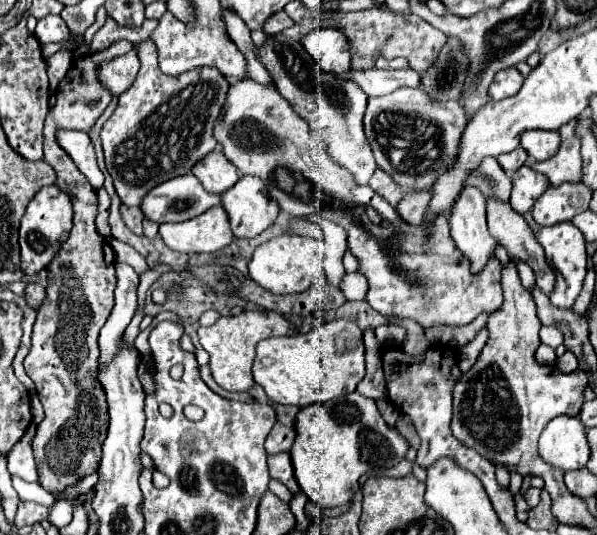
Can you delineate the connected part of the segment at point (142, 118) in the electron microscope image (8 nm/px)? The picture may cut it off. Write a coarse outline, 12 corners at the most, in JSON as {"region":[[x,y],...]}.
{"region":[[151,38],[101,128],[117,196],[139,206],[217,148],[229,82],[167,76]]}

